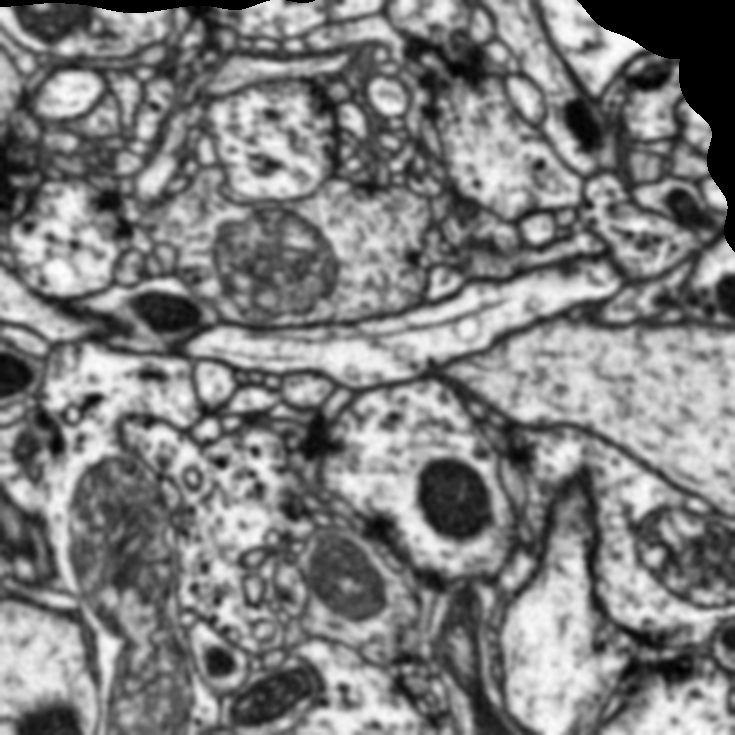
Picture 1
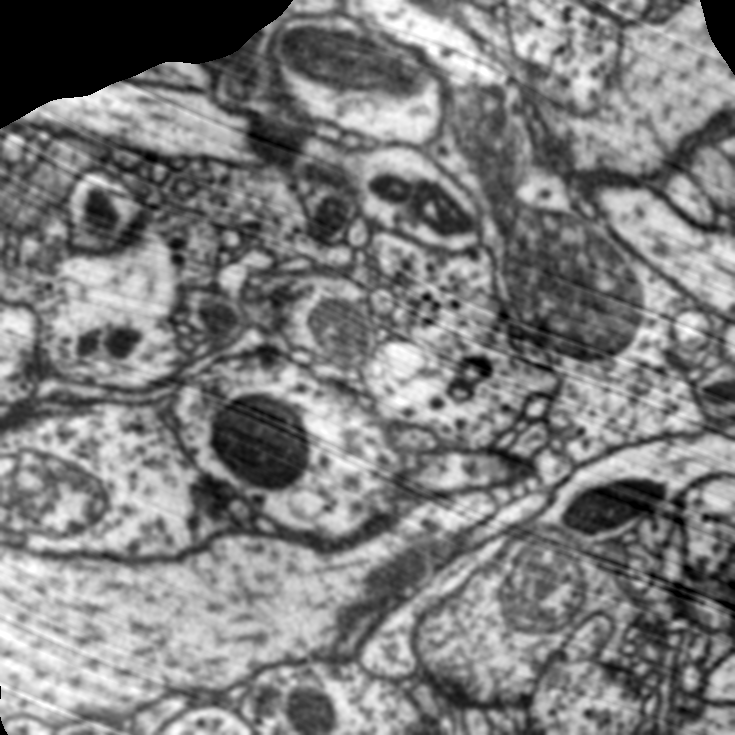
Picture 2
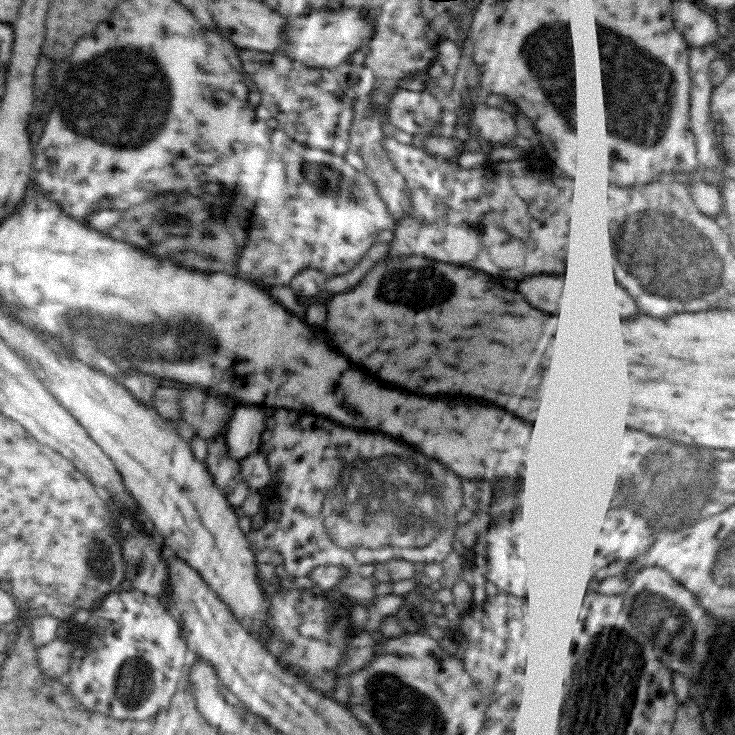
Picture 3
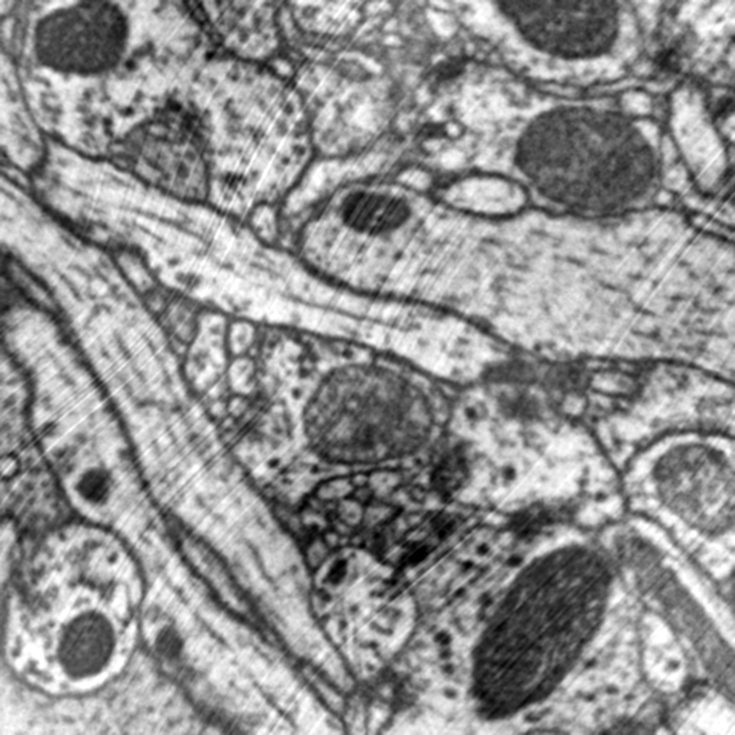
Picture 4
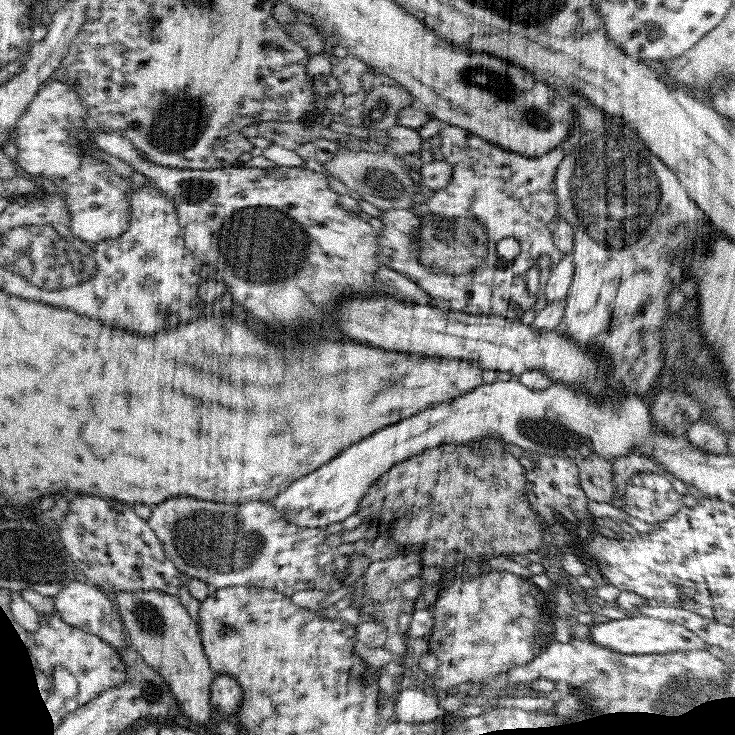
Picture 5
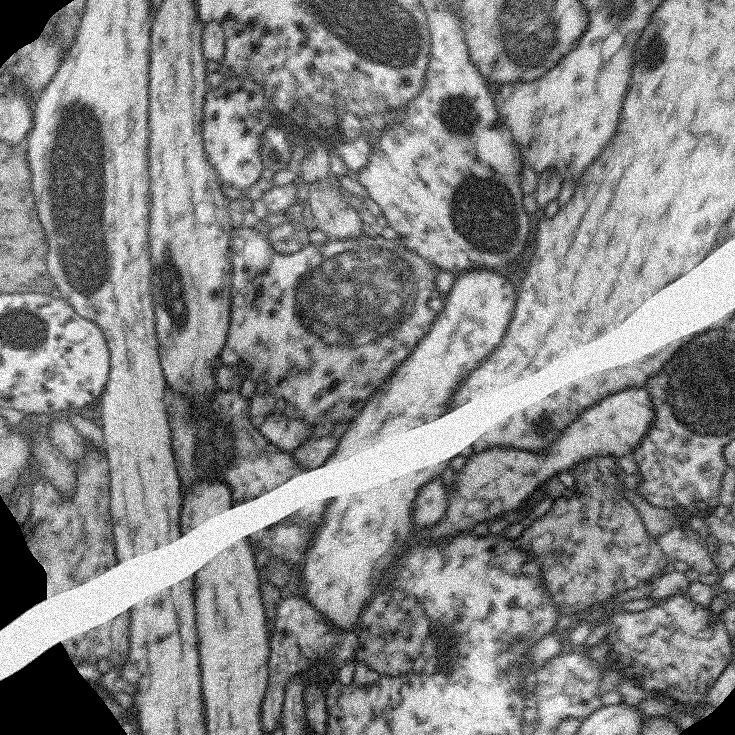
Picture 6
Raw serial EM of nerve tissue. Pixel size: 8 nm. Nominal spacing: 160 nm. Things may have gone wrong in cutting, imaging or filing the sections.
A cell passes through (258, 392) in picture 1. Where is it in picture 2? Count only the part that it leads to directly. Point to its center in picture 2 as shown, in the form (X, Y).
(535, 437)

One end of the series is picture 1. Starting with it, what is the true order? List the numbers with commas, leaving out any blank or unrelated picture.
1, 2, 5, 6, 4, 3

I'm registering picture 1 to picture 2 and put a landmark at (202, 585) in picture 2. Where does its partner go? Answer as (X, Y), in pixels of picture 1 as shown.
(576, 400)

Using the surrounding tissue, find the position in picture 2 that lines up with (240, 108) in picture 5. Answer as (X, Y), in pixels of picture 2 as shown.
(180, 292)

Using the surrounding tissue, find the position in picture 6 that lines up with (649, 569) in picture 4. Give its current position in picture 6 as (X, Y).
(443, 7)

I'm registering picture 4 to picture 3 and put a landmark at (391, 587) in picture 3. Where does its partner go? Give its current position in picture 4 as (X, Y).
(372, 490)

